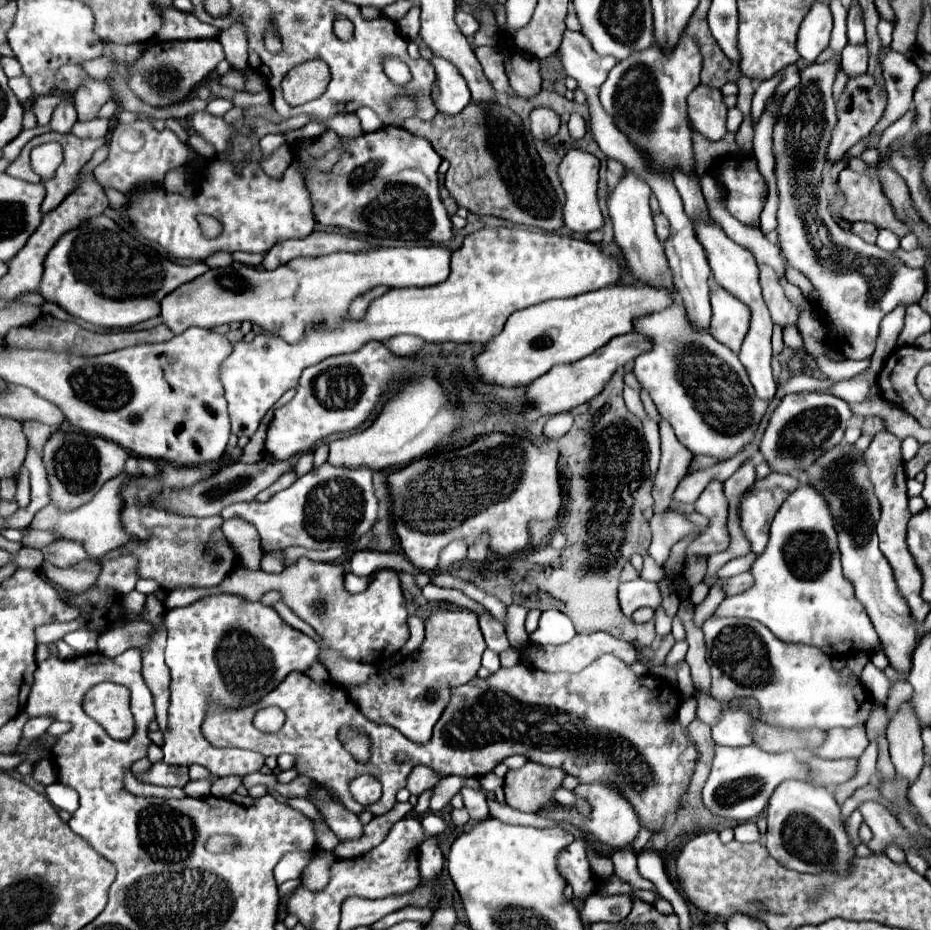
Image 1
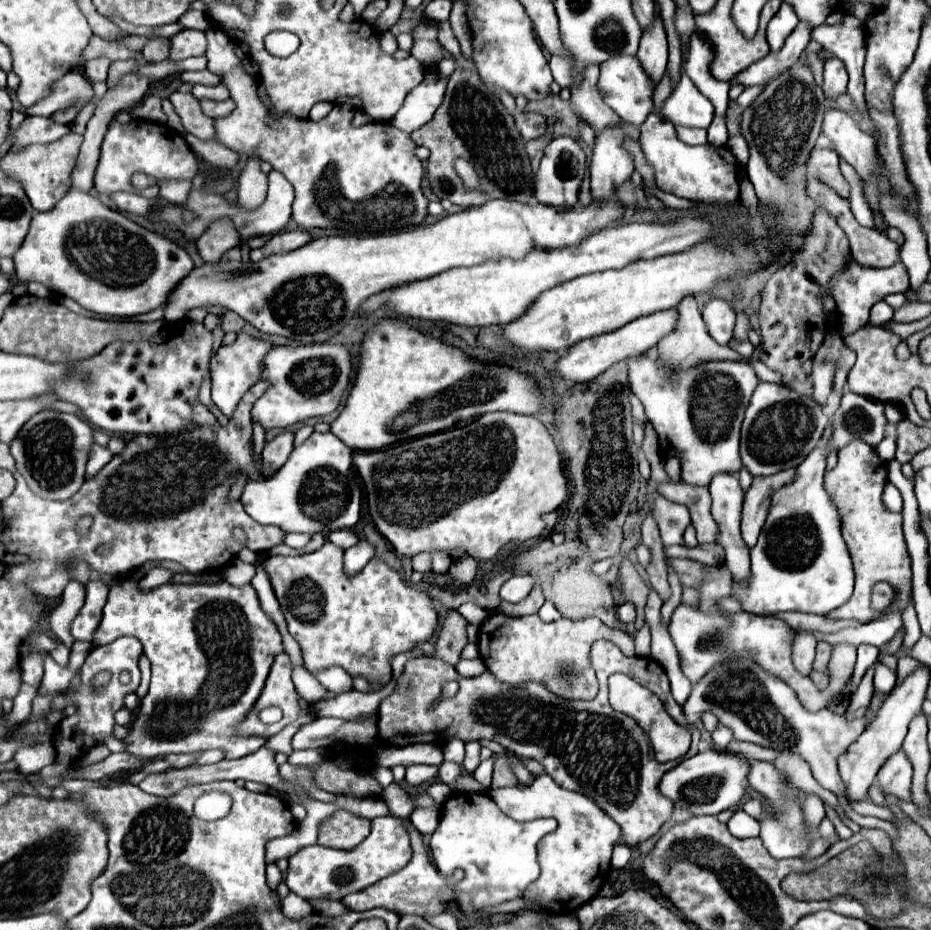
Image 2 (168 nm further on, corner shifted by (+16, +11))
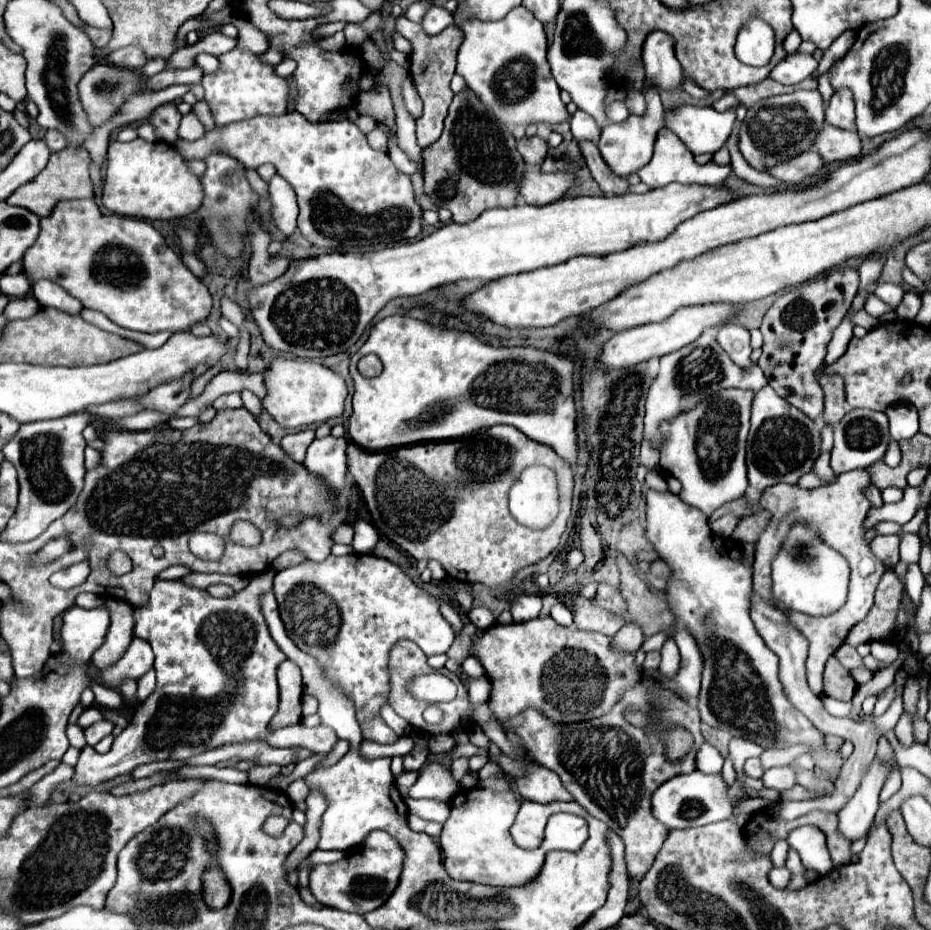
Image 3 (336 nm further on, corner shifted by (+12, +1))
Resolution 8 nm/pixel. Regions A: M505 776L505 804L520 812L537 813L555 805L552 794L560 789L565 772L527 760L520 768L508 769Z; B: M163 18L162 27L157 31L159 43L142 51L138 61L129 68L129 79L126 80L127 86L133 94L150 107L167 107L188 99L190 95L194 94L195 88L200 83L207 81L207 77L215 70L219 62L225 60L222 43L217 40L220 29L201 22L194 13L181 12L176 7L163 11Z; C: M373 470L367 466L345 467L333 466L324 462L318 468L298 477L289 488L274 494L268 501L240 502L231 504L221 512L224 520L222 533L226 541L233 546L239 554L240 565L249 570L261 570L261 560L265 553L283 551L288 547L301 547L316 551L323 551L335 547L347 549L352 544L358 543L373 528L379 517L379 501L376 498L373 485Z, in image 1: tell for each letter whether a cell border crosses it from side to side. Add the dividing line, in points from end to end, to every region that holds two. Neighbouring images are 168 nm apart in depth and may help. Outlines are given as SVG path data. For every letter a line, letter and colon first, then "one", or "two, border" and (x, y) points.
A: one
B: two, border (216, 38), (188, 38), (160, 40)
C: two, border (224, 521), (233, 515), (244, 517), (255, 527), (260, 539), (261, 548), (265, 552)

